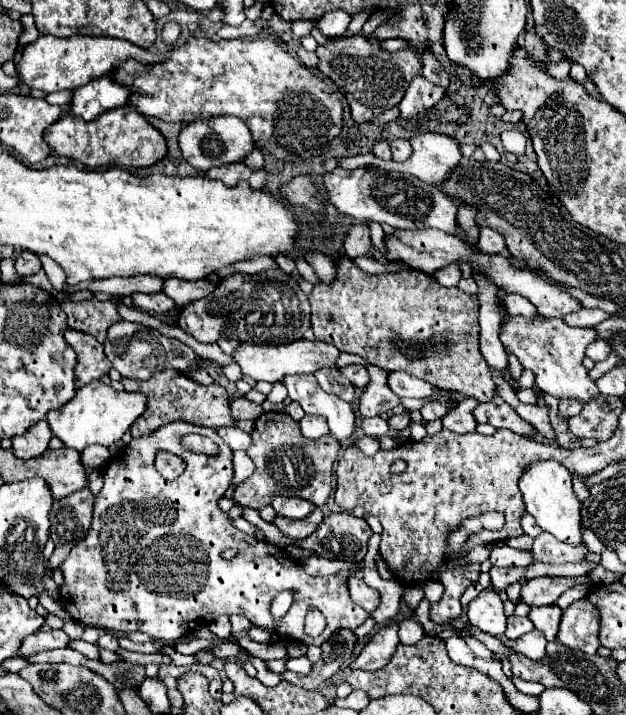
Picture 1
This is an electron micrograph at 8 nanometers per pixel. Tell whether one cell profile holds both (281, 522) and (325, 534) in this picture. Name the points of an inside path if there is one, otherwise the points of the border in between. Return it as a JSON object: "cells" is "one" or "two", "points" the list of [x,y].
{"cells":"two","points":[[299,540],[306,540],[311,536],[323,521],[324,516]]}

